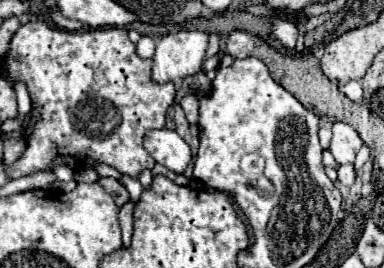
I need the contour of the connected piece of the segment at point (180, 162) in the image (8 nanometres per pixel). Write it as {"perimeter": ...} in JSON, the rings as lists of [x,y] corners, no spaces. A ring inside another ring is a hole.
{"perimeter":[[[168,128],[146,132],[144,148],[156,162],[166,166],[168,170],[174,170],[176,174],[182,174],[192,160],[190,146],[174,130]]]}

